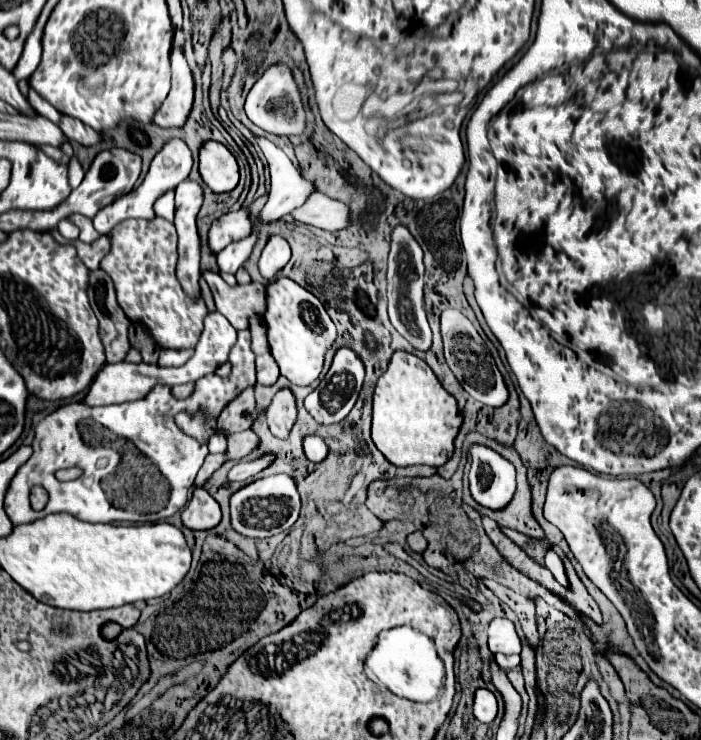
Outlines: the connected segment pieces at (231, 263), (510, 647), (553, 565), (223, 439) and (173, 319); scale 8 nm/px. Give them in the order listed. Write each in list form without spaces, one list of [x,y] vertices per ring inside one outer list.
[[[247,236],[245,240],[239,240],[239,242],[233,242],[229,246],[225,246],[221,252],[217,252],[217,268],[219,268],[219,274],[235,274],[237,268],[241,268],[245,264],[245,260],[249,258],[251,254],[251,248],[255,244],[255,236]]]
[[[493,618],[489,624],[489,650],[493,654],[519,654],[521,640],[515,632],[515,626],[507,618]]]
[[[551,548],[545,550],[545,568],[549,568],[553,572],[553,576],[557,578],[557,582],[561,586],[567,586],[567,576],[565,576],[565,570],[563,570],[563,562]]]
[[[217,431],[210,437],[208,448],[210,453],[224,453],[227,450],[227,436]]]
[[[163,218],[153,220],[123,220],[111,230],[111,250],[103,258],[101,268],[111,276],[117,292],[117,302],[131,320],[139,320],[155,338],[159,348],[195,348],[203,318],[205,302],[191,300],[175,278],[177,264],[177,230]]]

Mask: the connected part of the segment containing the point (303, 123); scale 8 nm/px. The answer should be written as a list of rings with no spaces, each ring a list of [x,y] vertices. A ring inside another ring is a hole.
[[[271,64],[263,70],[247,96],[245,112],[253,124],[277,136],[299,136],[307,128],[307,106],[301,102],[299,86],[287,64]]]

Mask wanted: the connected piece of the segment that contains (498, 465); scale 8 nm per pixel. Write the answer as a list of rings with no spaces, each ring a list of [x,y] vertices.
[[[483,444],[469,446],[471,496],[485,508],[499,510],[509,504],[515,492],[515,468],[499,452]]]

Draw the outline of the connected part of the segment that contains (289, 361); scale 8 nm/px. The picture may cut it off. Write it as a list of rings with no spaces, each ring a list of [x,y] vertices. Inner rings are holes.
[[[277,276],[273,282],[265,284],[263,324],[267,328],[269,348],[279,364],[281,376],[285,376],[295,386],[309,386],[313,380],[317,380],[323,368],[325,352],[333,346],[337,336],[335,324],[325,312],[321,300],[299,286],[295,280]]]

